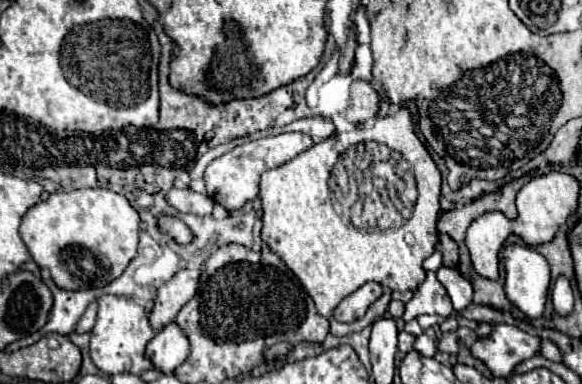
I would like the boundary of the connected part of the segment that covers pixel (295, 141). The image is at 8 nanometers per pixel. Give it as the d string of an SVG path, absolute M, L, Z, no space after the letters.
M288 132L288 134L278 134L278 136L268 136L244 146L236 146L232 152L216 158L214 162L210 162L210 166L204 172L204 180L206 180L206 188L208 194L214 198L214 202L222 204L226 210L238 210L244 206L244 202L252 200L258 196L258 178L260 172L276 168L288 160L292 160L294 156L298 156L300 152L304 152L306 148L310 148L314 142L308 134L300 134L300 132Z

